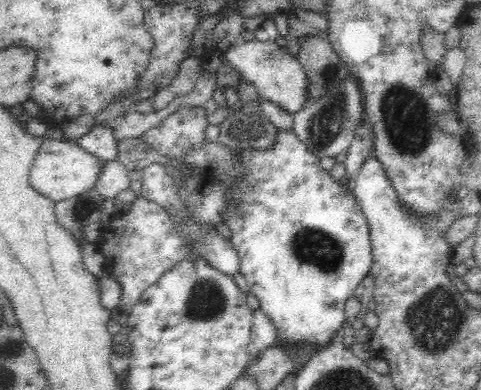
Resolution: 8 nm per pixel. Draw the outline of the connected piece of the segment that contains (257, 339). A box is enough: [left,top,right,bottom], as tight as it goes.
[247,308,278,362]

